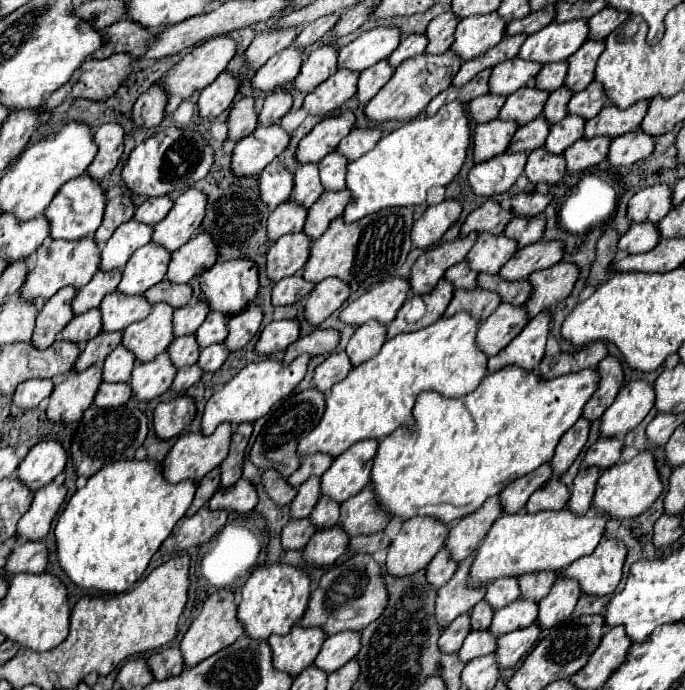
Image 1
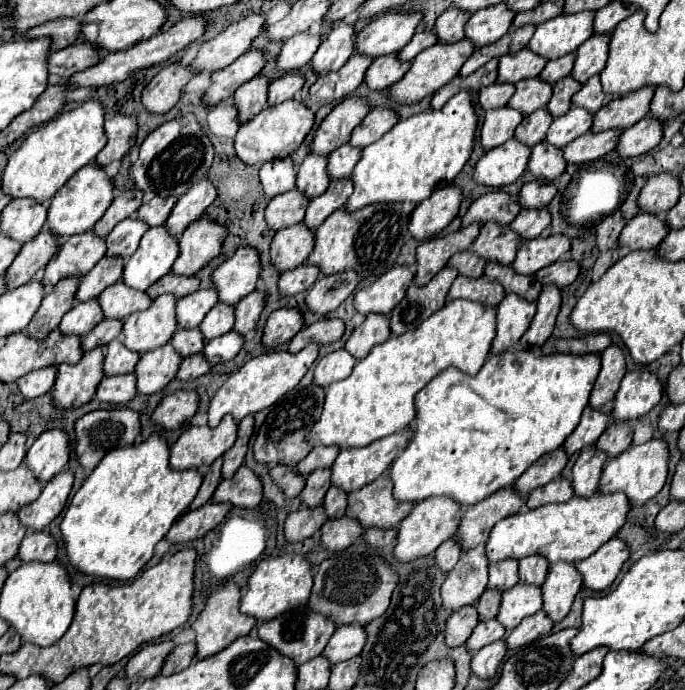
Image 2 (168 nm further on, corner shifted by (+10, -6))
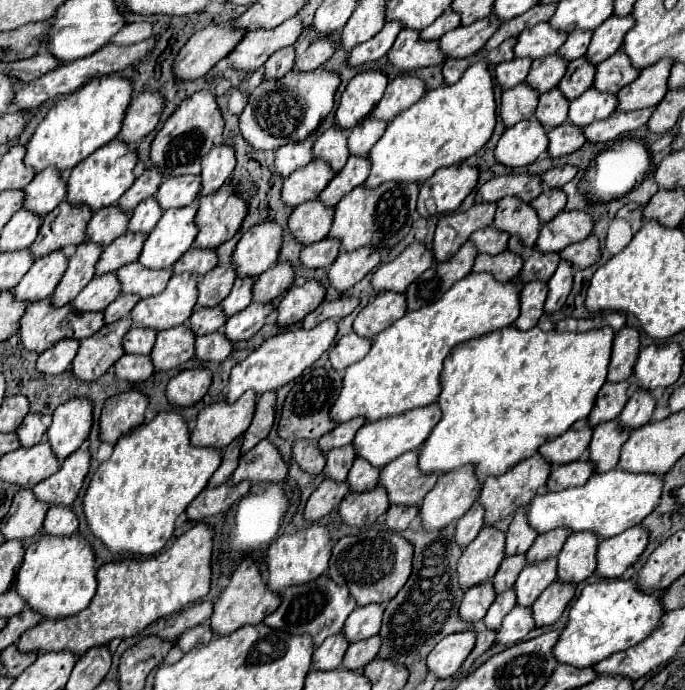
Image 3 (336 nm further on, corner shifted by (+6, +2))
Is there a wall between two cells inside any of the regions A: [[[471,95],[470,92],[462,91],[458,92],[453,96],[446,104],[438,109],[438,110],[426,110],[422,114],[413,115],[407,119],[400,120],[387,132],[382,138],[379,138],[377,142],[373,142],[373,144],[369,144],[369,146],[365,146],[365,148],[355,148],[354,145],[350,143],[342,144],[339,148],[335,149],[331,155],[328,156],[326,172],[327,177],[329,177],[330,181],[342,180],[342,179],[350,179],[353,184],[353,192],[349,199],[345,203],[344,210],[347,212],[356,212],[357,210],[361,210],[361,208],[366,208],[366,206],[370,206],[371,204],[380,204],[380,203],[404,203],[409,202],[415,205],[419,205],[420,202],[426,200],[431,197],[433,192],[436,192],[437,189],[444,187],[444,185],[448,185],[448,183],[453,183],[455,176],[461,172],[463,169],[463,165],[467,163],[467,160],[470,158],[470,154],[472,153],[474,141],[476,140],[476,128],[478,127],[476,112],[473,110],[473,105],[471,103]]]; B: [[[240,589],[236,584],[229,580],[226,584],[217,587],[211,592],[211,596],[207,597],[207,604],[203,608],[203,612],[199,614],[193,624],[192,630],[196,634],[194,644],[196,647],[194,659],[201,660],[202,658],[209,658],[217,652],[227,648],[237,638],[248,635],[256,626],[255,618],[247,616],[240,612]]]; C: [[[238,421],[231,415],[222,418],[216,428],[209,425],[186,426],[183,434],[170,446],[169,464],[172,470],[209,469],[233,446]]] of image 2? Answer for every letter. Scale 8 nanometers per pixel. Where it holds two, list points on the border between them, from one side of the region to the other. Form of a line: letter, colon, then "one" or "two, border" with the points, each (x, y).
A: two, border (362, 149), (352, 167), (350, 178)
B: one
C: one

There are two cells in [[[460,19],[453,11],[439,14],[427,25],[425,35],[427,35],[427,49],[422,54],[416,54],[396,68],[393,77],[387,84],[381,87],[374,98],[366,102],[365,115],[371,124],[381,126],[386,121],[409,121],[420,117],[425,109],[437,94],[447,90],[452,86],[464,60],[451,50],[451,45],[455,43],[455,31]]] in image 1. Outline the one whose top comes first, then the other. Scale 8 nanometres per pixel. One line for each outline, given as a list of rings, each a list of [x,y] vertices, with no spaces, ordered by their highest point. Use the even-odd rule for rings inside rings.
[[[453,11],[439,14],[427,25],[425,35],[427,35],[426,54],[443,54],[451,49],[455,43],[455,31],[460,19]]]
[[[447,50],[443,54],[416,54],[396,68],[393,77],[387,84],[381,87],[374,98],[366,102],[365,115],[371,124],[381,126],[386,121],[409,121],[420,117],[425,109],[437,94],[447,90],[452,86],[455,78],[464,60],[453,50]]]

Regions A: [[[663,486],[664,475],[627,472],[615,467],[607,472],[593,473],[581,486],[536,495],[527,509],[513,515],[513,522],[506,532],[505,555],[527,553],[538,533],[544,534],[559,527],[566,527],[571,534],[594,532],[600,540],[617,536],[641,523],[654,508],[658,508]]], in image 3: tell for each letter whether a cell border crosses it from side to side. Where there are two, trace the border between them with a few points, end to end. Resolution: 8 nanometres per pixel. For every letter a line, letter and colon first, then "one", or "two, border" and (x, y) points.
A: two, border (527, 509), (526, 518), (528, 523), (538, 532)

